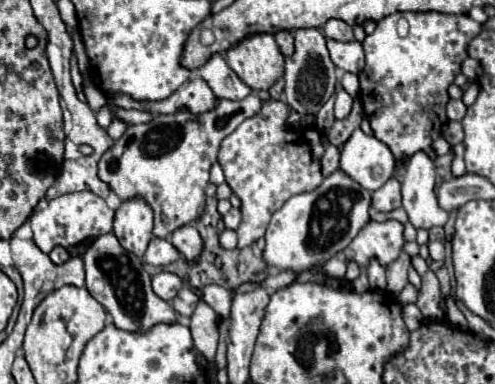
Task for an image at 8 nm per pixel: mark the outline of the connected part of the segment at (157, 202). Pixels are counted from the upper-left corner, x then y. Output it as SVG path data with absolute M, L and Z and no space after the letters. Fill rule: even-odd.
M257 92L245 100L219 100L219 106L207 114L193 116L187 110L175 114L155 114L147 124L133 124L127 132L101 156L99 178L127 202L131 198L145 200L155 216L153 236L167 238L177 228L191 224L205 202L205 186L209 184L209 168L217 160L219 146L243 120L261 112L263 100Z

